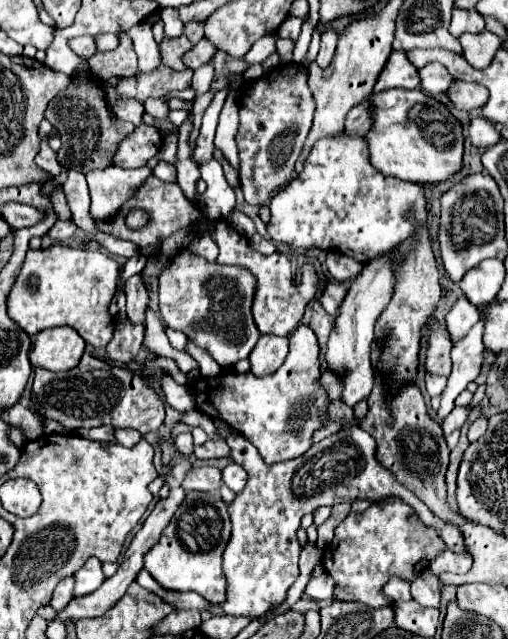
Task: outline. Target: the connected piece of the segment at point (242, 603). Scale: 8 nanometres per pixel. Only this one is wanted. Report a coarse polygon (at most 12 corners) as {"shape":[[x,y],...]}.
{"shape":[[349,426],[267,466],[231,434],[249,474],[229,504],[225,614],[257,618],[299,576],[297,530],[319,506],[403,498],[439,522]]}

